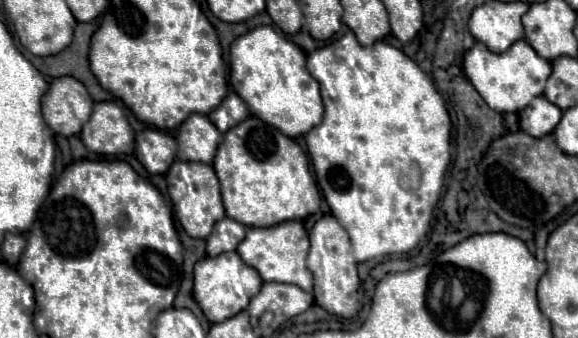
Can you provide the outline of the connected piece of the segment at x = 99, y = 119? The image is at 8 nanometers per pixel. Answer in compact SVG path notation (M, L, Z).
M115 102L95 104L91 120L83 124L81 140L87 150L103 156L133 152L133 128Z

